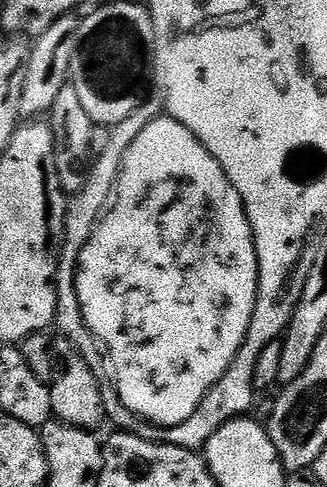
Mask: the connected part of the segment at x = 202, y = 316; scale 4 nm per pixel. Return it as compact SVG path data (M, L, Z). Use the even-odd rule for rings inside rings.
M168 116L154 118L127 148L125 159L121 162L121 172L117 176L115 197L91 232L79 256L77 295L87 328L107 355L119 400L132 414L146 422L154 422L156 426L178 426L185 422L189 416L194 415L203 396L207 396L207 392L223 376L223 372L227 372L231 360L235 360L235 352L239 352L247 336L247 328L253 322L253 309L257 303L257 249L253 229L247 220L243 200L231 180L227 180L219 160L215 160L215 156L207 152L204 144L183 123Z

